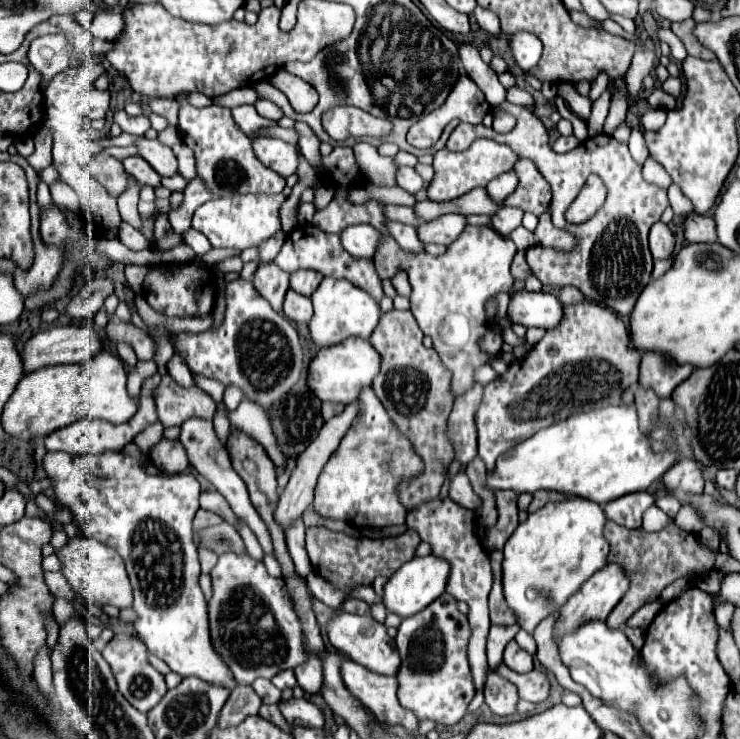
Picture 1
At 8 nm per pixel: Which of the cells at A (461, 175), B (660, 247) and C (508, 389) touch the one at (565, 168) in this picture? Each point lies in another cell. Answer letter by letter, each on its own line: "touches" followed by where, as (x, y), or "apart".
A: touches (487, 138)
B: touches (648, 239)
C: touches (607, 308)

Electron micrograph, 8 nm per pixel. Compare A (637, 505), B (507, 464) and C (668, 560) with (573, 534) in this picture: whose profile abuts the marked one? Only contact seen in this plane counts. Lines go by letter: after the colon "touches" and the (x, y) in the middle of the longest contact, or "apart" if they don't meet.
A: touches (604, 512)
B: touches (586, 499)
C: touches (606, 541)

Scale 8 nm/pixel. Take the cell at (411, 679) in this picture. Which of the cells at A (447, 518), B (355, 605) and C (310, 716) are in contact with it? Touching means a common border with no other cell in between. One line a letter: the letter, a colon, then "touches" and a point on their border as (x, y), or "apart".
A: touches (467, 653)
B: apart
C: apart

